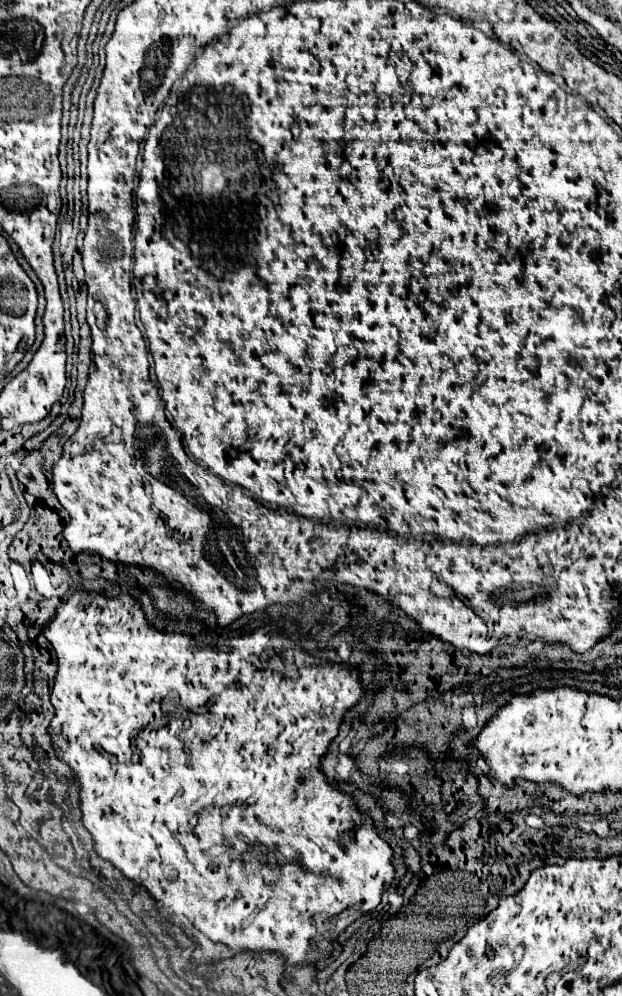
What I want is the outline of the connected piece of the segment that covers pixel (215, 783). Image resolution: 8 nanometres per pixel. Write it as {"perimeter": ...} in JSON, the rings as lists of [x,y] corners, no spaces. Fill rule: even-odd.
{"perimeter":[[[79,590],[55,610],[55,616],[43,624],[43,632],[57,654],[59,666],[51,692],[55,716],[47,732],[53,740],[57,758],[73,770],[79,788],[81,822],[95,842],[95,852],[121,870],[125,878],[145,888],[155,900],[157,912],[195,942],[191,954],[195,966],[241,952],[275,952],[285,958],[285,964],[315,964],[333,952],[333,940],[349,924],[377,908],[383,890],[395,880],[393,850],[373,828],[371,818],[363,822],[355,798],[331,786],[325,772],[319,768],[347,710],[351,710],[365,692],[357,666],[321,660],[311,652],[309,664],[305,664],[305,660],[289,660],[289,656],[301,656],[301,646],[291,646],[283,636],[273,636],[273,624],[233,638],[231,646],[223,646],[223,650],[207,646],[193,636],[169,634],[149,624],[145,612],[131,594],[109,598],[99,592]],[[171,694],[177,694],[179,702],[173,712],[163,712],[163,702]]]}

